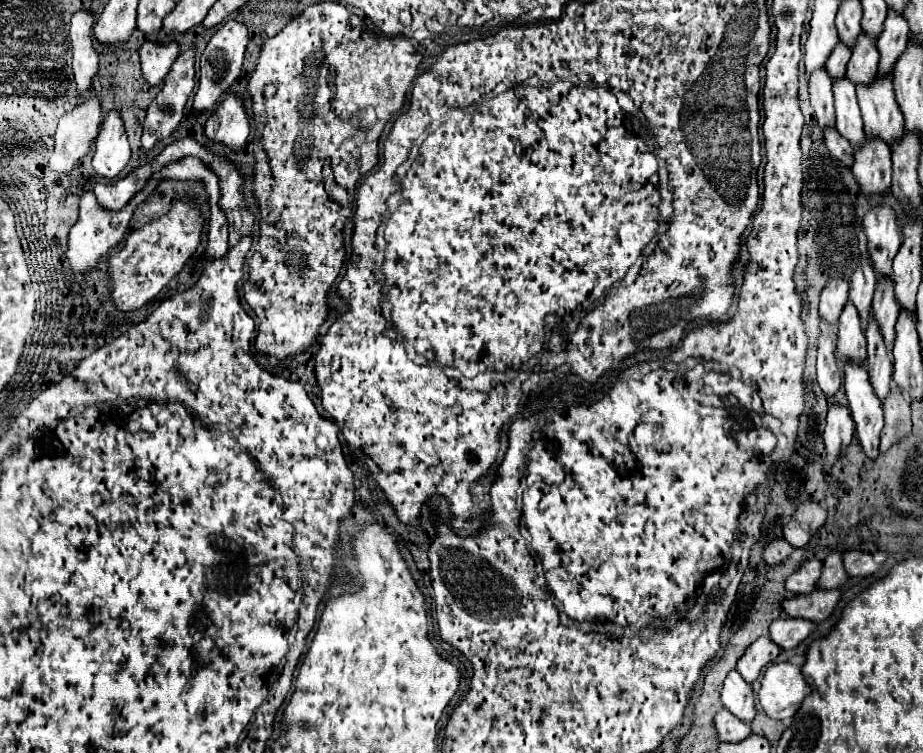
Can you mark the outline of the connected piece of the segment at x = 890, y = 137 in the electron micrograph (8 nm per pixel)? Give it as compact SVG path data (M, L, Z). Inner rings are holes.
M876 77L870 87L856 87L856 93L858 105L862 109L866 137L884 141L892 149L892 145L904 135L904 119L894 101L892 77Z

